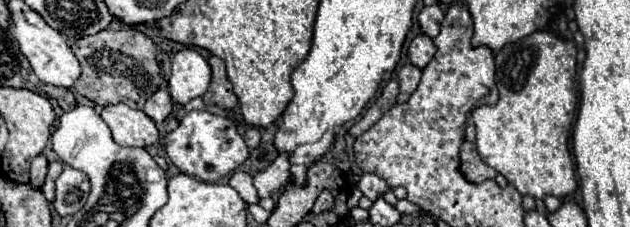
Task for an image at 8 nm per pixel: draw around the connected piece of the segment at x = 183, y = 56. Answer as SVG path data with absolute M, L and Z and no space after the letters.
M185 48L171 58L173 74L169 80L169 92L173 102L187 104L189 100L203 96L211 82L211 66L197 50Z

